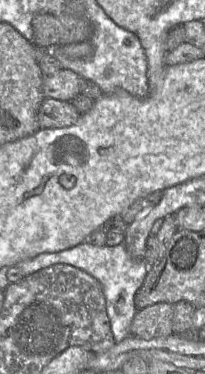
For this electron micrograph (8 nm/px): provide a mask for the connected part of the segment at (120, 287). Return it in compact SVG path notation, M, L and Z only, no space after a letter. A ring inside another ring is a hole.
M85 241L60 252L40 254L17 265L26 276L29 276L55 264L71 265L95 278L100 283L104 293L106 312L115 344L130 336L130 326L137 312L134 297L142 286L149 269L144 260L133 259L128 254L124 243L114 247L106 245L96 247Z

